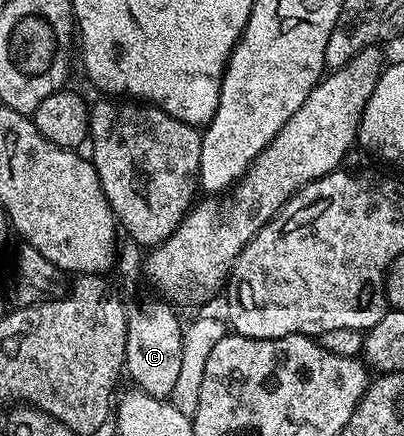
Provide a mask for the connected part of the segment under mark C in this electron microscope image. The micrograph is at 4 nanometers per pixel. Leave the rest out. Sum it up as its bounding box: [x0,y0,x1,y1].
[126,300,183,399]

